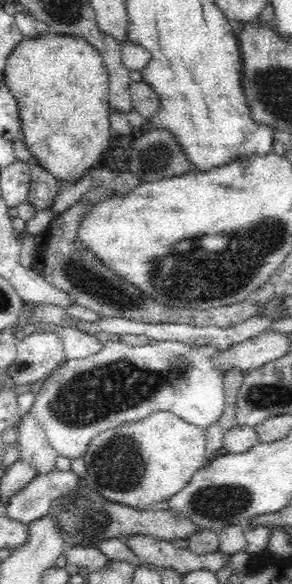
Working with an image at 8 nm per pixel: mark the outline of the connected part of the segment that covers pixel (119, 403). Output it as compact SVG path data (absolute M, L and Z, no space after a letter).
M179 340L149 341L139 346L129 346L119 341L108 341L87 358L64 361L35 392L31 411L43 425L47 439L57 454L67 458L84 455L88 442L105 428L145 418L160 410L171 411L199 427L207 429L217 422L225 410L225 373L217 363L221 349L215 343L189 343Z

